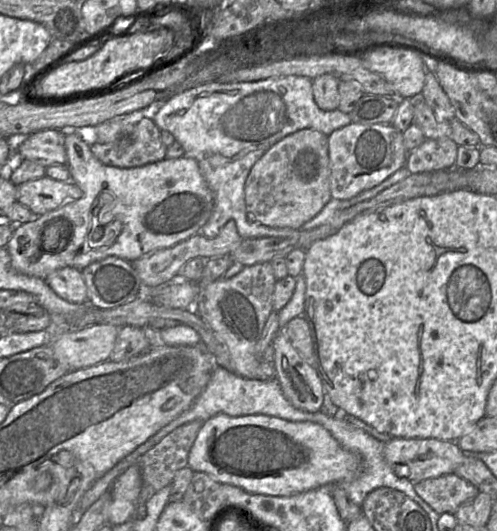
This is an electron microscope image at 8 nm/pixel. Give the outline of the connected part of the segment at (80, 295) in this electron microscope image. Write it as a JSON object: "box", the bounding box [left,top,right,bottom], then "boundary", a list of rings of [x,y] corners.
{"box":[44,267,88,304],"boundary":[[[64,267],[49,274],[44,281],[66,301],[76,304],[88,303],[87,287],[81,270]]]}

